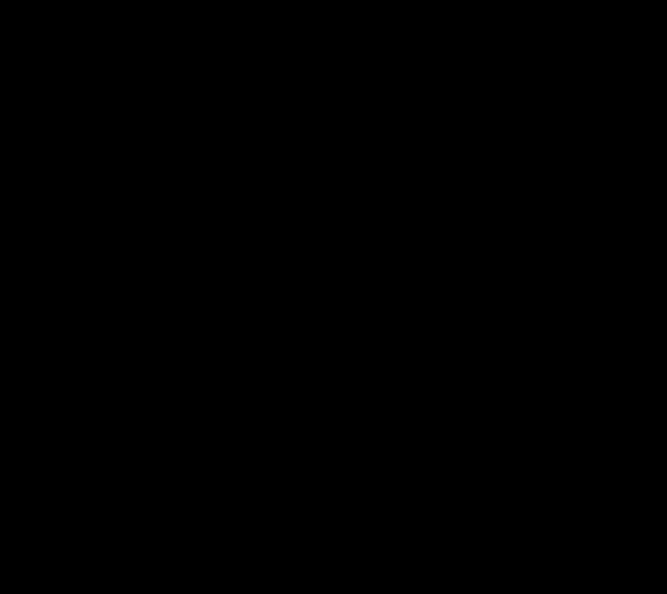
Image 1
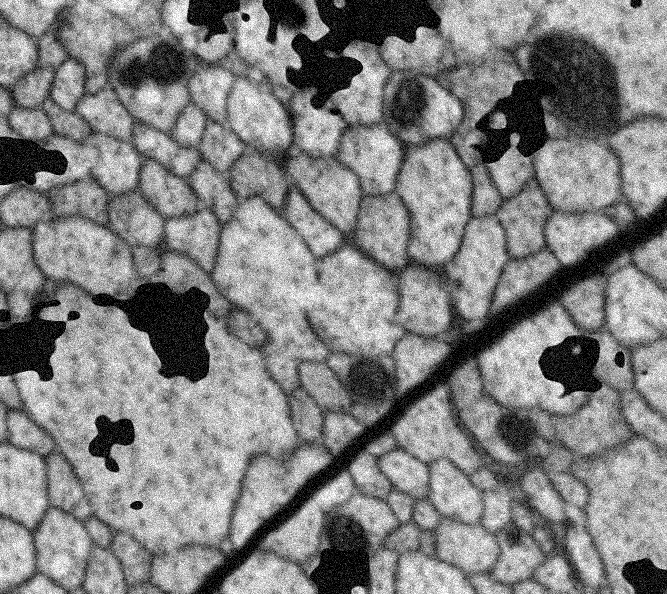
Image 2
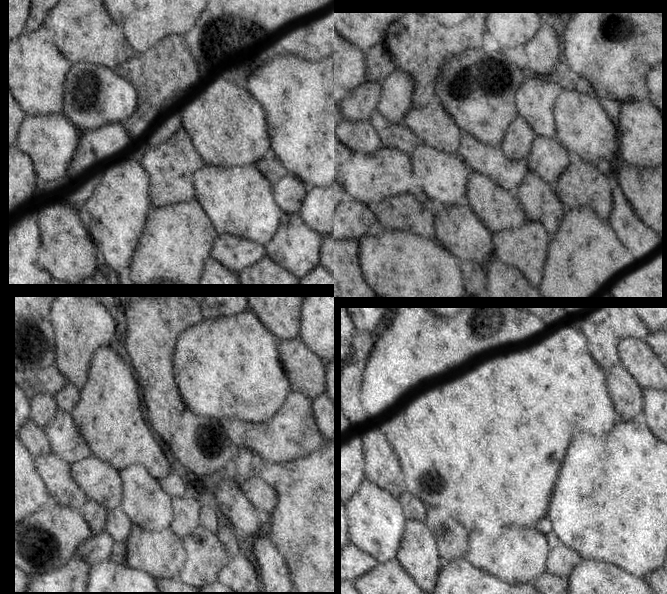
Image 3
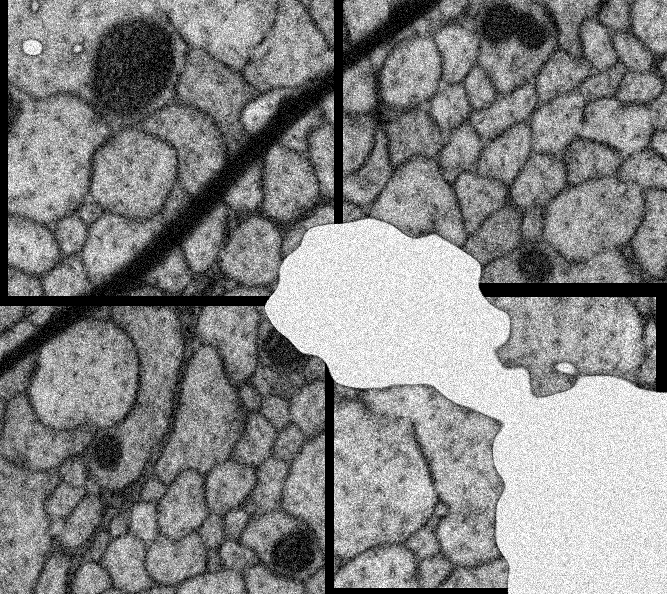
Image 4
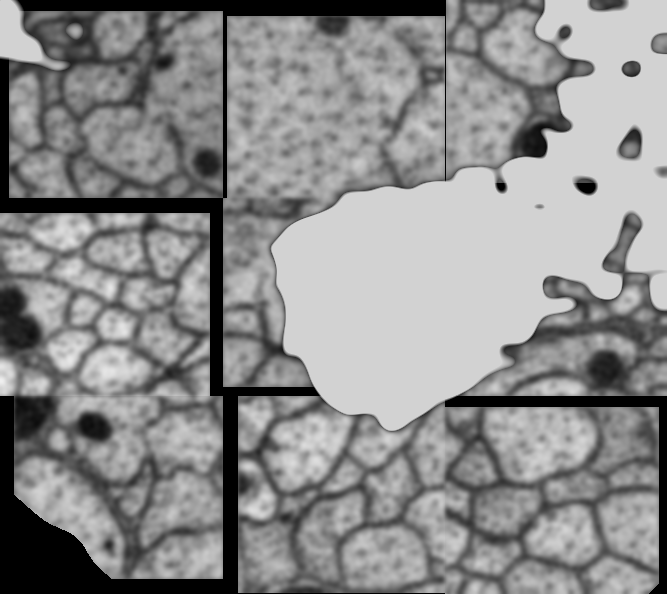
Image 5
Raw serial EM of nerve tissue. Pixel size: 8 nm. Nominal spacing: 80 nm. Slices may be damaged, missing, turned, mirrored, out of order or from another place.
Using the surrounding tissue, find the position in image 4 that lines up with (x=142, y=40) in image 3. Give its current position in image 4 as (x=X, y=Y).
(x=233, y=58)

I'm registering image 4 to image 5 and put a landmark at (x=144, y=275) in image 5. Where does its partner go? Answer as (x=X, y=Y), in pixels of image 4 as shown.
(x=474, y=159)

